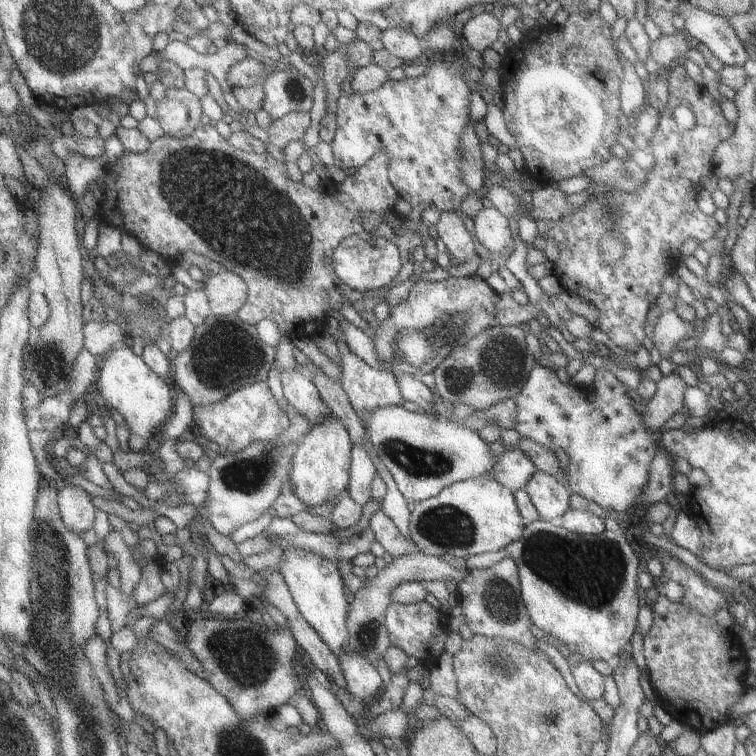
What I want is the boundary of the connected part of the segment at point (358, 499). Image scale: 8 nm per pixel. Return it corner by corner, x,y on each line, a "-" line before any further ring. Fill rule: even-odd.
362,444
352,446
352,466
347,495
360,506
364,506
372,498
370,486
377,473
372,462
366,446

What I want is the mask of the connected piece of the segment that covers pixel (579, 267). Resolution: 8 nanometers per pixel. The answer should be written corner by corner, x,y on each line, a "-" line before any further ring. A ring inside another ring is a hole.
683,65
671,68
667,81
668,102
666,102
666,107
659,112
656,130
648,135
647,151
652,153
656,162
647,170
646,182
640,188
636,188
636,192
622,192
605,183
599,183
590,188
596,189
598,194
586,200
582,206
578,206
572,214
566,214
560,220
535,219
540,237
552,238
560,249
556,264
549,264
551,275
560,280
560,284
566,291
580,296
598,308
598,320
594,322
594,325
607,334
610,342
627,350
631,357
643,345
646,315
650,306
654,305
656,298
662,292
662,279
666,274
673,273
680,263
679,247
690,238
698,244
710,240
716,237
722,228
712,215
706,215
698,208
697,196
702,190
700,180
713,173
712,154
715,148
723,140
730,138
735,129
734,124
728,122
722,115
719,103
712,97
709,90
704,85
696,83
686,73
-
680,105
687,106
696,117
693,129
684,129
675,125
674,108
-
608,230
616,232
616,236
624,242
624,256
618,260
618,264
602,262
600,240
606,236

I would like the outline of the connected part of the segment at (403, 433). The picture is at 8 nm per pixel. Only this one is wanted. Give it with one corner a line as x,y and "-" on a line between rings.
402,405
376,408
364,424
367,435
382,464
388,468
398,490
402,492
407,503
413,506
418,501
436,496
444,487
461,480
473,479
480,475
488,475
490,468
496,464
497,458
490,454
489,444
486,444
478,432
464,425
453,423
444,417
431,417
426,413
408,411

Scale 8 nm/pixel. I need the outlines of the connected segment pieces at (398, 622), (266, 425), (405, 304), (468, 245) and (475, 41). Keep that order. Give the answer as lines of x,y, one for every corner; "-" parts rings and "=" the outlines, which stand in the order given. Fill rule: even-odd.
425,600
417,603
394,602
386,608
384,626
391,644
401,648
408,657
415,657
429,666
436,666
445,650
446,632
440,622
441,610
432,607
=
258,381
242,387
212,404
212,406
195,406
193,419
199,427
198,436
206,436
218,449
228,449
230,453
239,453
256,440
274,440
290,428
292,418
282,408
280,400
274,396
269,381
=
480,276
448,277
430,282
421,278
412,286
408,298
390,307
390,316
380,321
374,332
374,350
386,369
396,375
419,376
434,368
458,346
476,334
496,325
494,304
498,294
=
441,212
440,218
436,222
436,230
436,234
446,245
447,252
454,258
466,261
478,256
472,235
455,212
=
484,12
464,24
461,36
470,48
482,52
492,46
498,38
500,30
500,21
490,12

